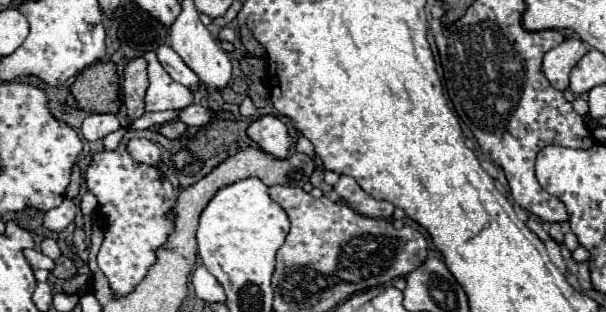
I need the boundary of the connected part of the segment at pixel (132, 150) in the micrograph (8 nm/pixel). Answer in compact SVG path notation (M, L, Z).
M131 139L127 151L135 161L145 165L159 165L161 161L161 149L149 139Z

